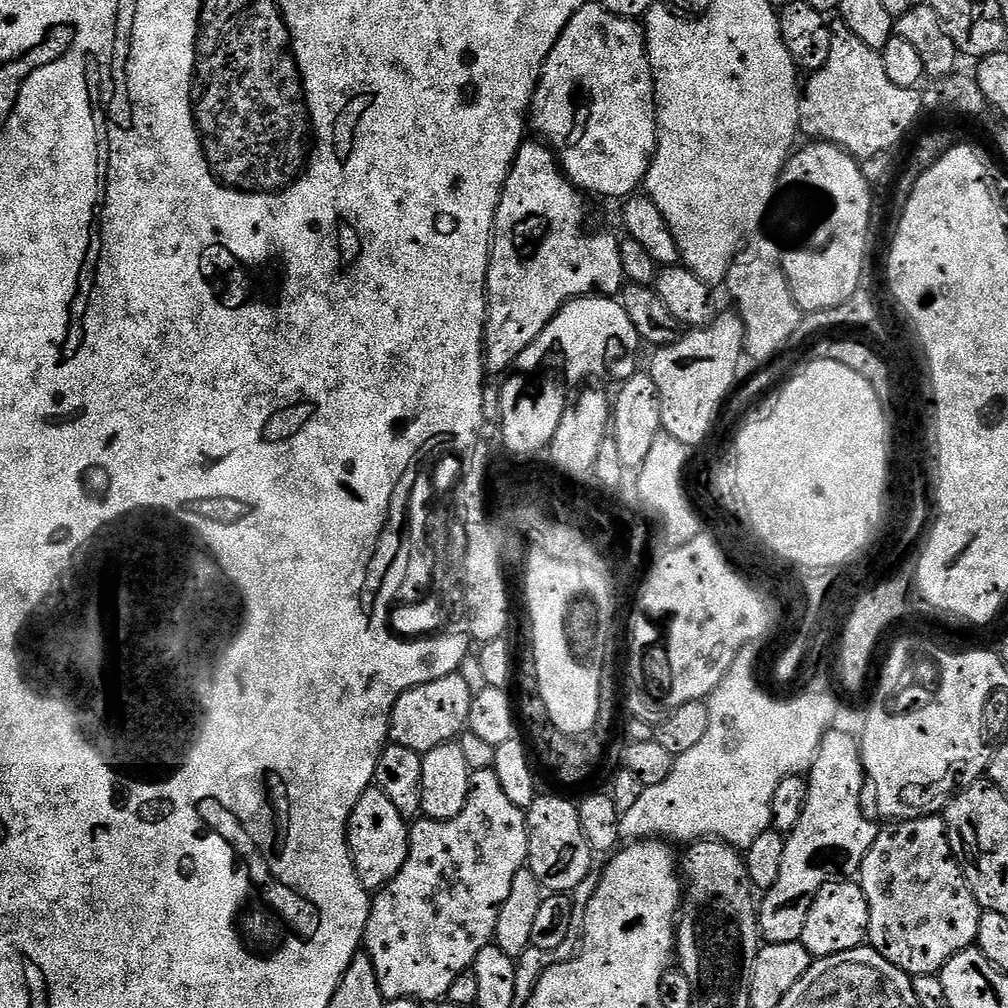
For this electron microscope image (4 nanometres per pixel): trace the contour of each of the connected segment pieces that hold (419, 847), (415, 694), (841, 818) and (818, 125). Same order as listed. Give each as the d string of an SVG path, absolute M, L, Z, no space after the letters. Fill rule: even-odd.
M493 768L472 772L472 785L468 788L466 806L462 806L462 814L458 818L449 820L430 820L420 818L408 829L408 853L406 862L398 874L385 888L379 889L371 897L372 913L368 915L368 925L364 931L363 947L368 957L374 962L374 974L378 974L378 986L382 990L385 1001L397 1000L398 998L410 998L427 1002L427 1000L441 1000L447 997L450 986L454 986L454 978L458 974L469 971L472 963L478 958L478 954L487 944L493 943L496 927L498 926L498 910L502 910L502 902L510 894L510 885L528 862L528 818L525 809L514 806L510 798L502 791L502 782L498 782L498 774Z
M459 674L406 690L406 694L398 698L390 718L388 734L391 743L406 746L421 754L443 744L453 743L465 731L473 695L470 686L466 686L466 678Z
M829 730L822 738L818 754L806 776L808 797L802 818L798 818L798 826L794 826L794 830L786 836L786 854L782 854L778 882L763 893L758 904L760 935L770 944L799 940L802 926L806 926L806 914L810 914L810 906L818 890L831 880L855 877L870 846L874 846L878 824L864 813L860 805L864 788L866 792L860 746L855 735L836 731Z
M836 22L831 25L832 30L832 41L830 42L830 56L826 58L824 63L819 70L811 73L807 77L808 80L803 81L802 91L800 92L800 127L799 131L804 132L816 142L823 142L825 144L834 144L838 148L844 149L845 152L850 156L855 156L857 158L865 158L868 156L874 156L879 152L891 153L893 151L892 147L907 134L912 128L912 123L920 116L920 107L923 106L924 100L919 95L921 94L915 88L903 88L902 86L894 86L894 82L890 82L890 78L886 74L886 66L882 66L882 58L879 52L875 52L870 46L866 46L866 42L859 40L855 34L850 34L850 30L846 30L846 26L842 23Z

